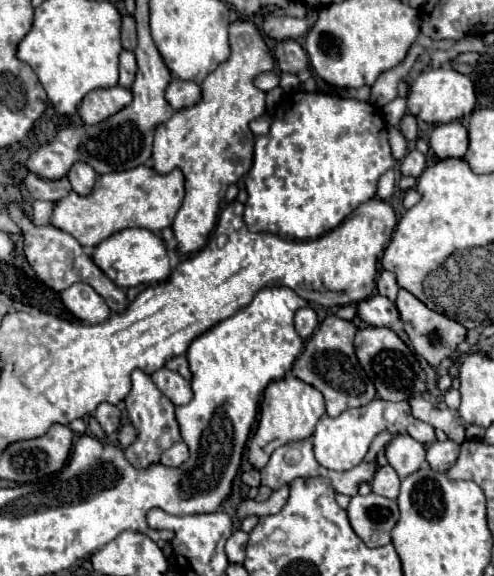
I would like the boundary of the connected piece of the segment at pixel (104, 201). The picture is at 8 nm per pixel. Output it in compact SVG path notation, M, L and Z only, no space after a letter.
M139 165L121 173L107 173L97 179L91 195L79 197L75 191L71 191L65 199L61 199L53 211L51 223L57 229L73 235L83 247L95 247L113 233L127 227L143 227L159 233L165 227L171 227L181 207L185 193L183 181L185 179L179 169L161 175L147 165Z

